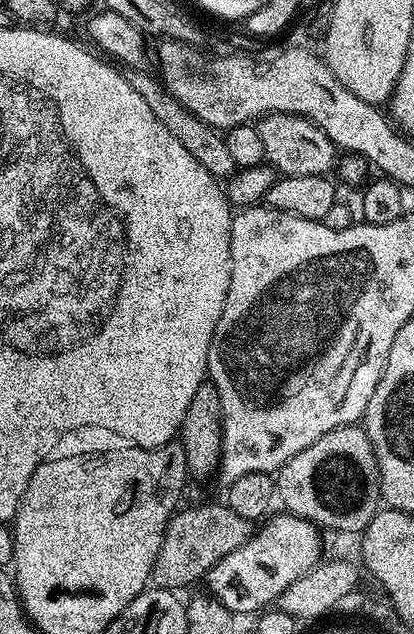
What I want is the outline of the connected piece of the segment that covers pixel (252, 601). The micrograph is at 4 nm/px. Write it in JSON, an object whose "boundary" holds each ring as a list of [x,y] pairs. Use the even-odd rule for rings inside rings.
{"boundary":[[[272,515],[263,529],[252,531],[251,536],[233,554],[225,554],[207,571],[206,591],[233,614],[252,612],[258,614],[274,605],[281,593],[297,578],[304,576],[320,563],[317,525],[300,516]],[[271,520],[271,521],[270,521]],[[316,532],[316,533],[315,533]]]}

